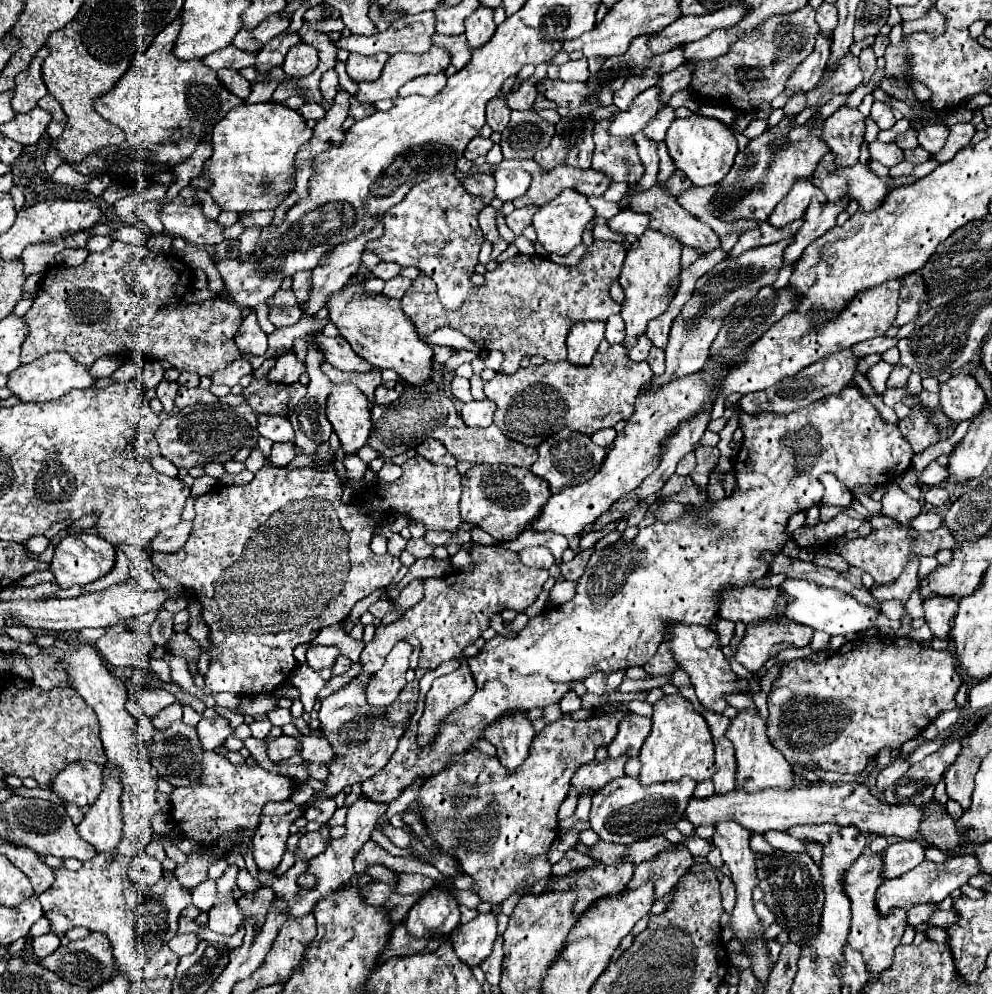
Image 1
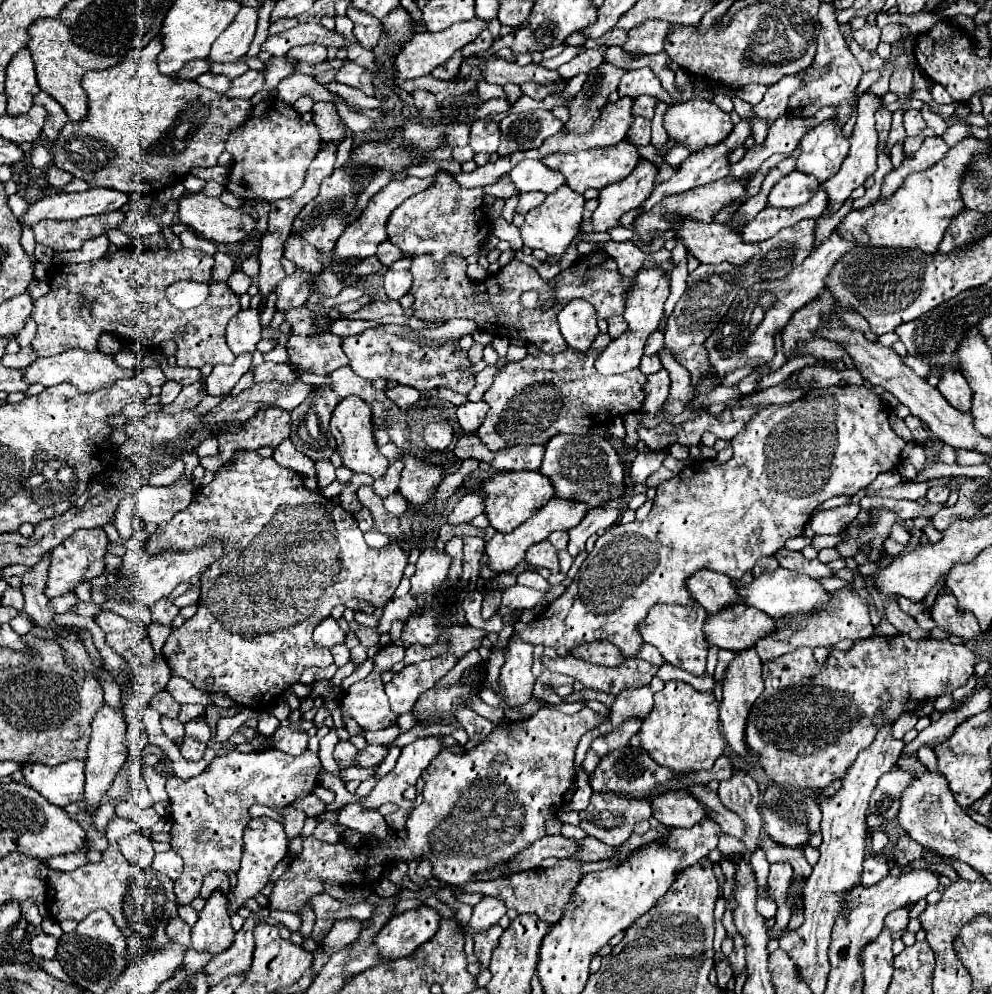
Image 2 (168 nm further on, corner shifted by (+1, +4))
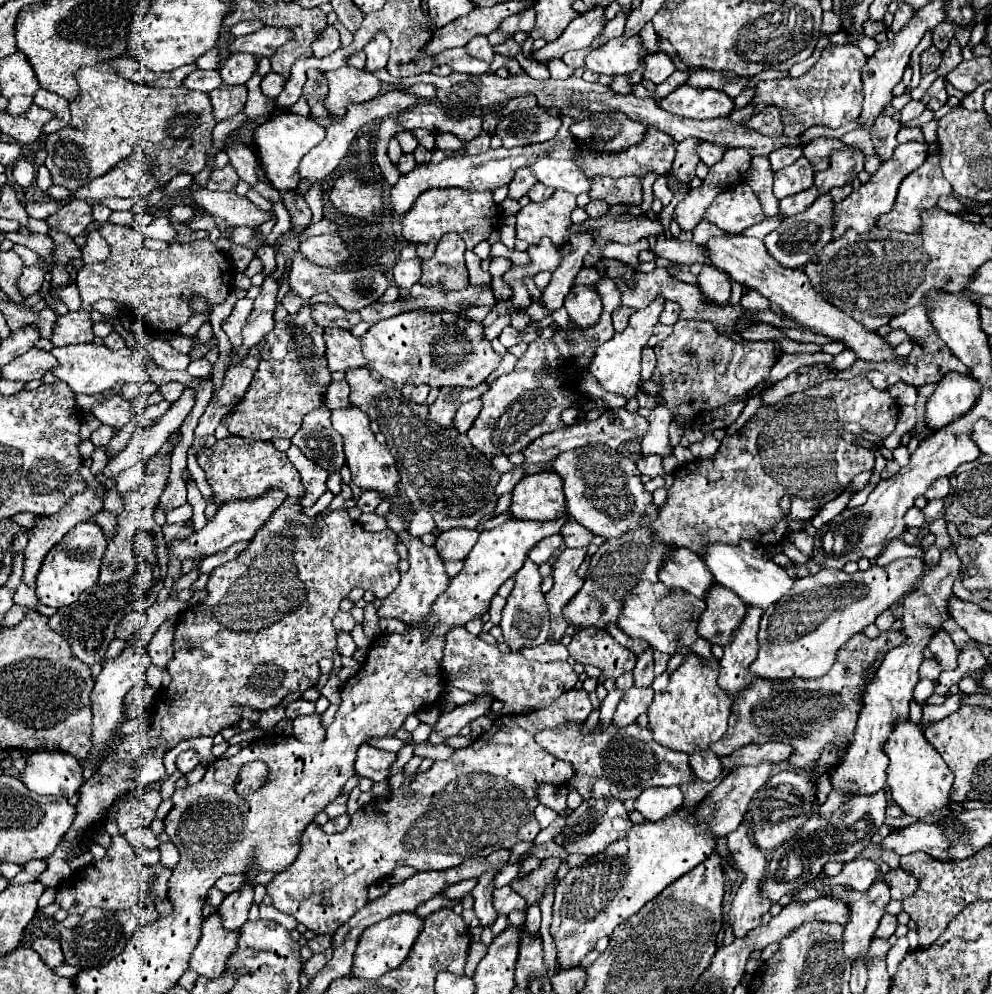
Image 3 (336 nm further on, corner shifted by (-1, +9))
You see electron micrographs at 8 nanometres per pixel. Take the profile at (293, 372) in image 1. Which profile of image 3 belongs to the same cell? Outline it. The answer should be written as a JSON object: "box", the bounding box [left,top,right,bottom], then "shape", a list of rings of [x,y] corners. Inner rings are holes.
{"box":[324,328,366,370],"shape":[[[326,328],[324,330],[326,342],[326,360],[328,368],[334,370],[348,370],[354,366],[366,366],[366,358],[362,356],[360,342],[348,330],[340,328]]]}

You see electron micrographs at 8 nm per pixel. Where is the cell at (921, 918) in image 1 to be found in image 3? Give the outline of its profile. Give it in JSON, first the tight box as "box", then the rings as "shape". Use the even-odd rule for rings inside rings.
{"box":[874,914,898,938],"shape":[[[884,914],[882,920],[880,920],[880,926],[878,926],[878,930],[876,930],[874,936],[878,936],[878,938],[890,938],[890,936],[894,934],[896,926],[898,926],[896,916],[892,916],[892,914]]]}

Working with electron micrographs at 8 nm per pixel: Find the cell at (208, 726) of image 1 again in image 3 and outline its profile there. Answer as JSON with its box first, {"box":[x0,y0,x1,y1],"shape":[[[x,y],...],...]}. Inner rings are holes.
{"box":[176,750,200,774],"shape":[[[186,750],[186,752],[182,752],[182,754],[178,756],[176,766],[178,766],[178,770],[180,770],[182,774],[186,774],[186,772],[190,772],[198,762],[200,762],[198,752],[196,752],[196,750]]]}

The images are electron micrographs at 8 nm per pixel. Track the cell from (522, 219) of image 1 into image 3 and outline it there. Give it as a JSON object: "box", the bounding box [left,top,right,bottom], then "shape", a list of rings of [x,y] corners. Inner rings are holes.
{"box":[528,184,554,202],"shape":[[[534,184],[530,190],[528,190],[528,198],[532,200],[532,202],[542,202],[542,200],[546,200],[546,198],[550,198],[554,194],[554,188],[548,188],[548,186],[544,186],[544,184]]]}

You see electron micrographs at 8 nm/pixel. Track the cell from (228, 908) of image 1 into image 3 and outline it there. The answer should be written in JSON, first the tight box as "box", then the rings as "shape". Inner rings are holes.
{"box":[190,912,240,978],"shape":[[[212,912],[210,916],[204,918],[202,938],[192,954],[190,968],[206,978],[218,978],[226,970],[228,956],[232,956],[238,938],[240,932],[226,930],[222,926],[220,914]]]}

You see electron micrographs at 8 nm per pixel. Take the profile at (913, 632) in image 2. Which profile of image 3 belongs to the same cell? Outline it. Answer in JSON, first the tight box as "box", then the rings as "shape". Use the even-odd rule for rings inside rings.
{"box":[928,628,958,670],"shape":[[[938,628],[932,636],[930,636],[930,642],[928,642],[928,648],[930,652],[934,654],[934,658],[940,662],[942,670],[954,670],[956,668],[956,658],[958,658],[958,650],[950,638],[950,634],[942,628]]]}

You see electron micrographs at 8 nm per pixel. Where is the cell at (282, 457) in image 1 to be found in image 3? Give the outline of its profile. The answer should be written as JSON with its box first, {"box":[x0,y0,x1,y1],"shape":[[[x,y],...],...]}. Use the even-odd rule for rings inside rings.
{"box":[286,444,328,508],"shape":[[[294,444],[288,448],[286,452],[288,460],[294,464],[294,468],[300,472],[302,476],[302,484],[306,488],[306,494],[302,498],[302,506],[308,508],[312,506],[324,492],[326,492],[326,478],[328,478],[328,472],[324,468],[320,468],[318,464],[314,464],[312,460],[308,460],[300,448],[296,448]]]}

